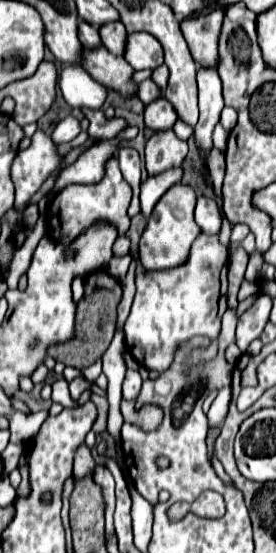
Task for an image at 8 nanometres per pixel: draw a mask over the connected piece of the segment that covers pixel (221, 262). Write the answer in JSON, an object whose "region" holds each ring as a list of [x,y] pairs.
{"region":[[[201,235],[185,265],[137,273],[135,283],[135,301],[125,321],[125,345],[139,365],[163,373],[173,363],[181,343],[193,337],[209,337],[213,345],[217,343],[221,315],[227,309],[227,247],[217,241],[217,235]]]}

